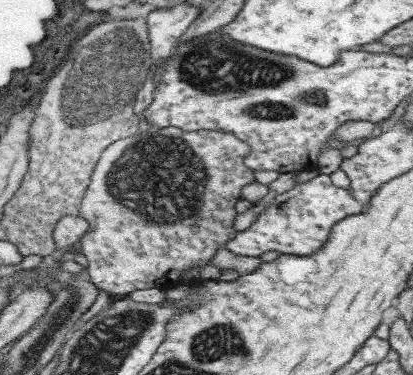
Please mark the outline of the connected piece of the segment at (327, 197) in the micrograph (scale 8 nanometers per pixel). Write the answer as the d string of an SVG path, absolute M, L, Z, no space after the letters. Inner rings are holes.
M311 174L308 181L276 195L248 229L238 232L236 238L226 243L226 248L236 255L248 257L258 257L268 251L300 257L313 254L325 245L330 231L333 231L338 222L362 213L364 208L356 197L350 197L348 190L334 187L328 175Z

